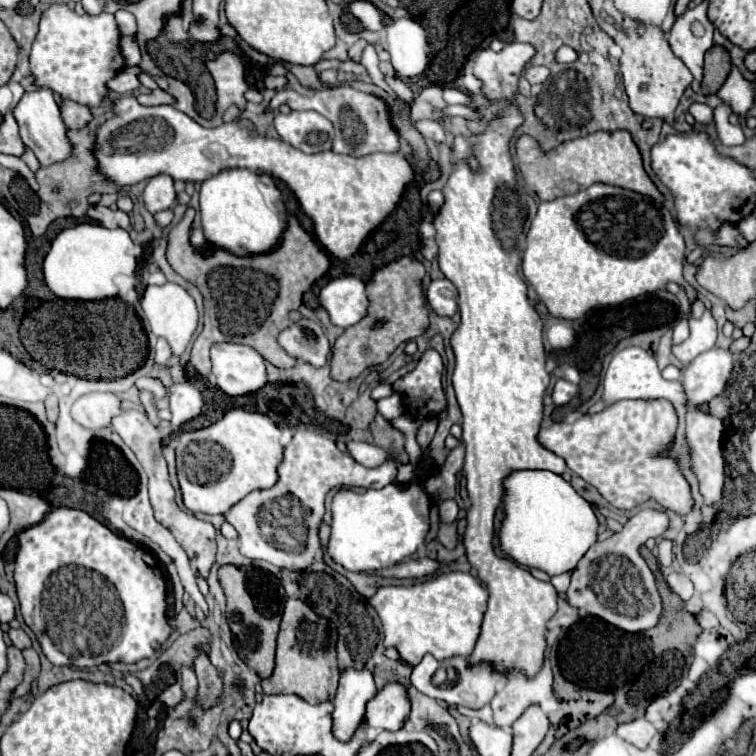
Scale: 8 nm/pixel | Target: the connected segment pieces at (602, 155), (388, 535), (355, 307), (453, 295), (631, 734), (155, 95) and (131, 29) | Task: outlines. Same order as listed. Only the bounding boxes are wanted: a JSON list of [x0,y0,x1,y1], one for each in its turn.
[[516,131,664,201],[328,483,430,571],[320,275,368,329],[426,279,458,317],[616,717,656,749],[138,89,172,105],[114,11,136,36]]

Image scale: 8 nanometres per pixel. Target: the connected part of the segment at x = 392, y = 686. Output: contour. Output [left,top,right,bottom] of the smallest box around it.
[366,683,410,731]

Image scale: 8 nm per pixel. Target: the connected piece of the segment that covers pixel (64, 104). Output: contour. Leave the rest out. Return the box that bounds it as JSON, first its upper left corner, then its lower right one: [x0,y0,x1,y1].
[60,99,92,129]

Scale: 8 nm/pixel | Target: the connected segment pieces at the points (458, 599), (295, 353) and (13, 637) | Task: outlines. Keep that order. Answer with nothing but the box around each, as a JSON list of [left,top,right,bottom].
[[370,571,488,667],[278,317,330,367],[8,629,32,649]]

